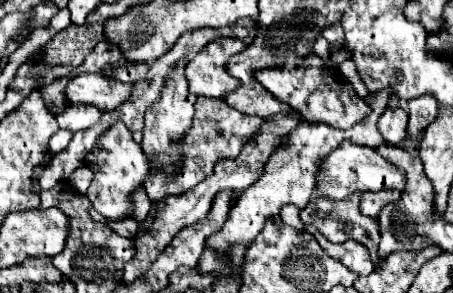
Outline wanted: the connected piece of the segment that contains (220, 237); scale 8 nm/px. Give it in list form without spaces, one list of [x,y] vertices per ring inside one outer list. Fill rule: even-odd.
[[[390,90],[368,94],[364,100],[372,106],[372,112],[370,112],[368,118],[364,118],[360,124],[356,124],[350,130],[334,130],[334,128],[328,128],[326,124],[300,122],[296,126],[296,132],[292,132],[292,136],[288,136],[286,148],[280,148],[270,156],[268,164],[264,166],[264,174],[260,176],[260,180],[256,180],[256,184],[252,184],[250,188],[246,188],[242,192],[234,210],[228,216],[228,222],[224,224],[224,228],[220,232],[212,234],[206,240],[206,246],[220,250],[218,260],[222,260],[228,268],[232,268],[232,260],[230,260],[228,252],[234,248],[234,244],[248,248],[252,244],[252,240],[262,232],[266,220],[276,220],[276,224],[284,224],[282,218],[280,218],[282,206],[296,204],[296,206],[302,208],[304,204],[308,204],[310,196],[314,194],[316,172],[320,168],[320,160],[324,160],[324,156],[328,152],[332,152],[334,148],[338,148],[344,140],[352,140],[354,144],[364,144],[364,146],[372,146],[372,148],[384,144],[384,138],[376,130],[376,120],[388,108],[390,96],[392,96]]]

